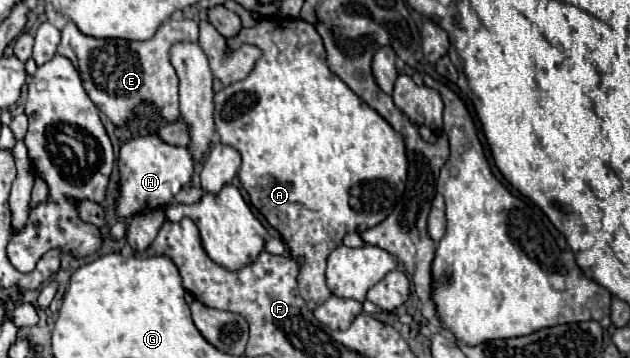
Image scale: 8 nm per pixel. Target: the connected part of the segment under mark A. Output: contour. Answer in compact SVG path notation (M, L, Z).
M264 17L254 27L242 27L228 43L252 43L262 49L262 57L246 79L214 95L216 131L224 145L240 151L240 183L248 191L250 203L278 229L290 255L300 259L300 295L310 309L316 309L332 295L324 279L326 257L342 245L346 233L364 233L382 223L402 195L408 169L404 139L328 69L322 39L308 21Z

